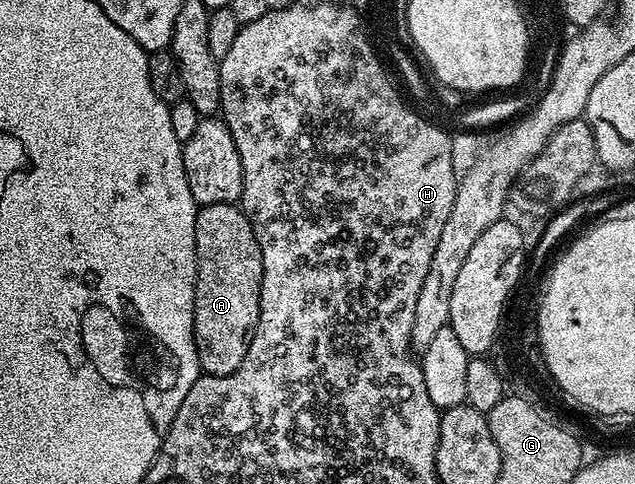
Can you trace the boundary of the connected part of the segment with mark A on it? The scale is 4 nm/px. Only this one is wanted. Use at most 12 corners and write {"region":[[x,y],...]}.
{"region":[[236,203],[195,212],[200,371],[241,368],[263,257]]}

